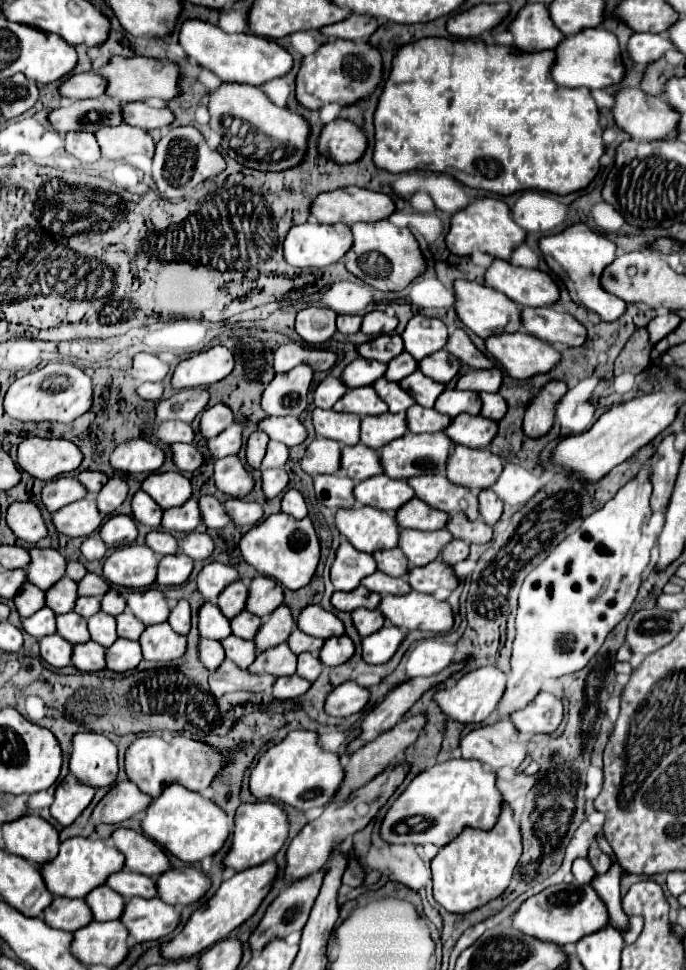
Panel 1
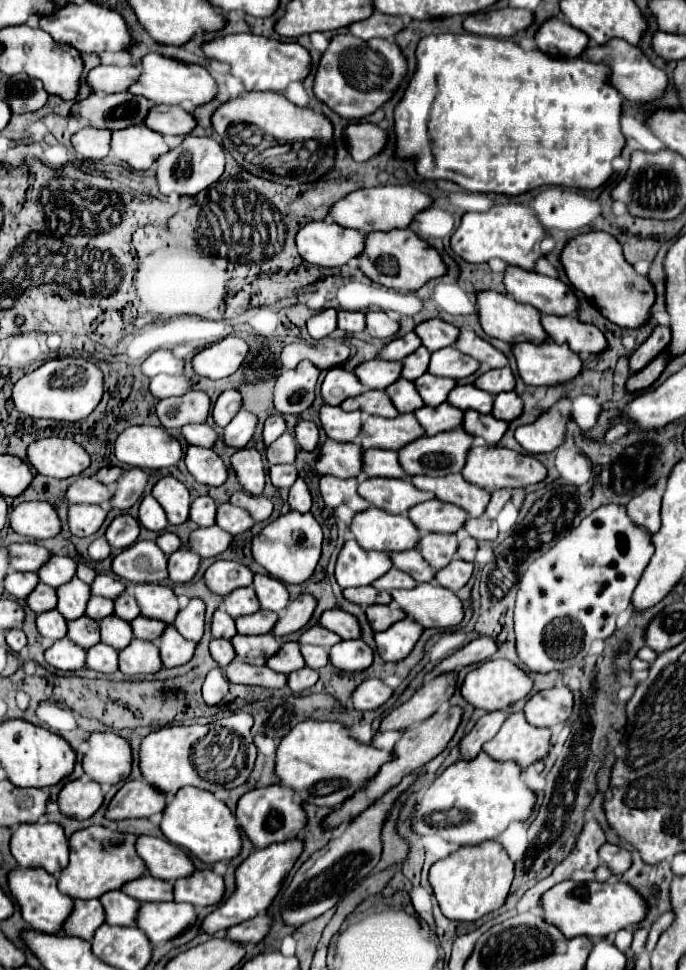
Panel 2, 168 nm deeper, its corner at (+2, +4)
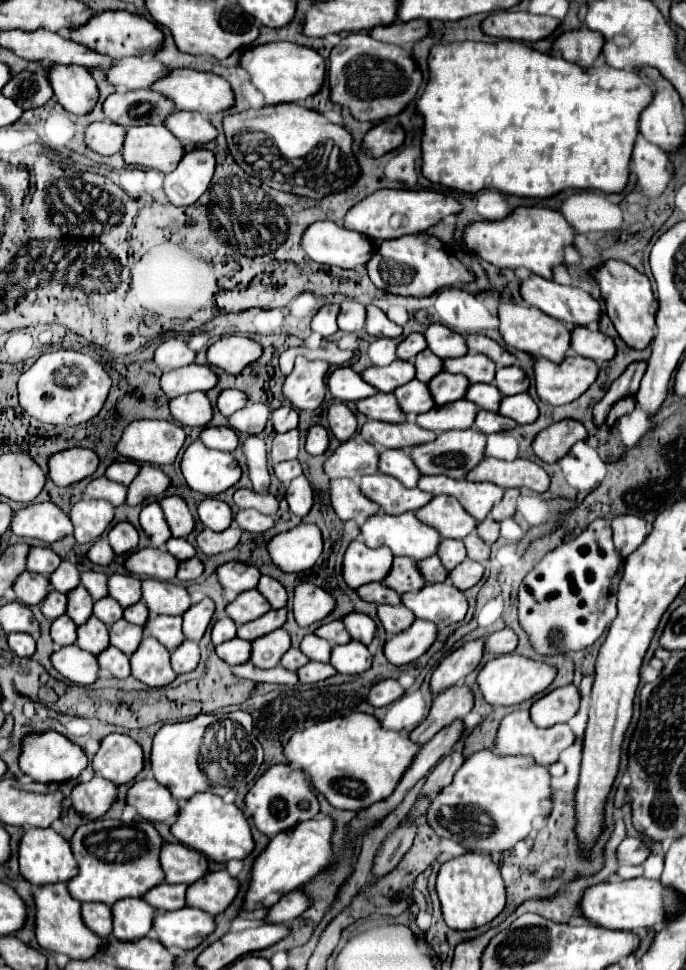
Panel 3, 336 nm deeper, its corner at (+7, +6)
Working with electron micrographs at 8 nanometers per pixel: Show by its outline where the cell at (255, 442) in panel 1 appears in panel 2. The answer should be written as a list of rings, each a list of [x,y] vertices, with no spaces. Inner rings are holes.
[[[276,413],[276,415],[270,415],[268,419],[266,419],[266,423],[264,423],[264,443],[266,445],[270,445],[270,443],[274,443],[282,433],[286,431],[286,421],[284,421],[284,417],[280,415],[280,413]]]

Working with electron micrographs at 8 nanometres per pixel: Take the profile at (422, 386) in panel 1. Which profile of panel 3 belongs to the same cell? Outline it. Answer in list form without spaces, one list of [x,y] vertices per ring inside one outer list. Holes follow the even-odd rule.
[[[437,373],[429,383],[429,393],[435,401],[435,405],[445,405],[445,403],[451,403],[451,401],[457,401],[463,397],[463,393],[467,391],[467,377],[463,375],[453,375],[453,373]]]

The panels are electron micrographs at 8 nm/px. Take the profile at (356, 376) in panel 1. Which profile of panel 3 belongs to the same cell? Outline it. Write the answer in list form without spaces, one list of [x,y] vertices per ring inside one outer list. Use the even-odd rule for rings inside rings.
[[[393,361],[387,367],[367,367],[361,373],[363,381],[373,385],[381,393],[391,393],[395,387],[411,381],[415,377],[413,361]]]

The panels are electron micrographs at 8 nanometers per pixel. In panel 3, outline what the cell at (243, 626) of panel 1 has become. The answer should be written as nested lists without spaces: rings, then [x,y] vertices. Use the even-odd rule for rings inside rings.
[[[271,609],[265,615],[261,615],[259,619],[249,621],[245,625],[239,625],[237,627],[237,637],[245,639],[245,641],[253,641],[255,637],[271,633],[285,623],[285,613],[287,613],[287,609],[277,609],[277,611]]]

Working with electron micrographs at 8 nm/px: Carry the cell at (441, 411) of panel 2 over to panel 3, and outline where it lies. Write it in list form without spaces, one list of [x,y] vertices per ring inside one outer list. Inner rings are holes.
[[[459,399],[449,405],[433,407],[431,411],[417,415],[415,423],[419,427],[435,431],[435,433],[443,433],[443,431],[451,431],[451,429],[469,429],[473,425],[475,413],[477,413],[475,403]]]

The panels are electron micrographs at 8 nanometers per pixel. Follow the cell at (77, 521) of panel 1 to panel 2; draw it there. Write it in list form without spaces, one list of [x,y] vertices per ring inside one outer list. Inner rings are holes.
[[[72,505],[68,511],[68,525],[76,537],[94,535],[106,521],[108,511],[100,505]]]

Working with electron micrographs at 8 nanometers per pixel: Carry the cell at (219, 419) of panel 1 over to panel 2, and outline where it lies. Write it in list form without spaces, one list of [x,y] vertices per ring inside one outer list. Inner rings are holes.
[[[232,389],[232,391],[224,391],[224,393],[218,397],[218,401],[216,401],[214,409],[212,409],[212,417],[214,417],[216,425],[226,427],[226,425],[232,421],[232,417],[238,413],[240,407],[242,407],[240,393],[234,391],[234,389]]]

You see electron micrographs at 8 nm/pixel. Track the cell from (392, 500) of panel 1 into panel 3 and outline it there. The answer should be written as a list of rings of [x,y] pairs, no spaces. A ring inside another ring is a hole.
[[[383,473],[361,477],[359,489],[389,515],[417,511],[433,499],[431,493],[425,493],[421,489],[407,489],[395,477]]]

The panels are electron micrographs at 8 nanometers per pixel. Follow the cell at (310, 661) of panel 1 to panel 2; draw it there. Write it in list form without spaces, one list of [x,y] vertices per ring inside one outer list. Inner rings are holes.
[[[302,645],[302,655],[310,669],[322,669],[328,663],[328,651],[324,647]]]

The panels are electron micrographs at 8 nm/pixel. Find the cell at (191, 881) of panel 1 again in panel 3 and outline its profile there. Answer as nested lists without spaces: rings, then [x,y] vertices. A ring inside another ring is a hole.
[[[213,871],[187,887],[187,905],[201,909],[205,913],[217,915],[227,909],[227,905],[237,895],[239,881],[227,871]]]

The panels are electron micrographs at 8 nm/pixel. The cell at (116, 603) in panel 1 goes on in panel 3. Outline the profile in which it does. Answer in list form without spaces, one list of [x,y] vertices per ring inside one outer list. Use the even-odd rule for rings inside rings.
[[[137,601],[137,603],[133,603],[131,607],[127,607],[127,609],[123,611],[123,617],[125,617],[125,621],[129,621],[129,623],[143,625],[143,621],[147,621],[147,607],[145,607],[141,601]]]

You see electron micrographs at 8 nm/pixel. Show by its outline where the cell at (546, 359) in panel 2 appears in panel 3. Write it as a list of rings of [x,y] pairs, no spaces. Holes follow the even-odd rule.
[[[533,357],[533,373],[535,373],[535,389],[541,401],[551,403],[551,405],[565,405],[575,401],[581,393],[589,389],[589,385],[597,377],[597,365],[593,359],[587,357],[565,357],[561,363],[553,363],[545,357]]]

